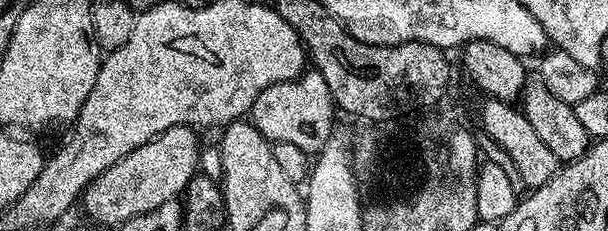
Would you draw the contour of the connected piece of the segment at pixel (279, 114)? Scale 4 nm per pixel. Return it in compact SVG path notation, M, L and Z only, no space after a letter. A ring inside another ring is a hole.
M304 71L291 81L278 81L265 87L253 103L249 120L272 143L297 143L302 149L318 151L336 132L335 113L337 106L331 97L329 83L325 83L317 72Z

